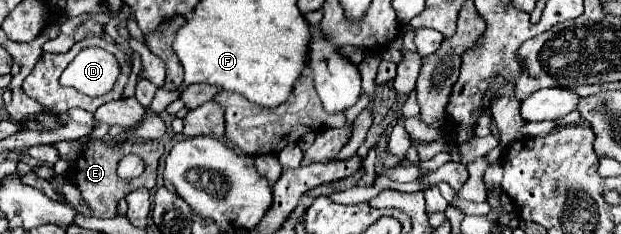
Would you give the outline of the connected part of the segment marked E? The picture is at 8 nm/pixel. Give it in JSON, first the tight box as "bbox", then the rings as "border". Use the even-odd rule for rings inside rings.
{"bbox":[66,141,164,217],"border":[[[90,141],[88,147],[80,153],[78,161],[68,169],[66,173],[66,179],[80,191],[84,203],[90,207],[90,213],[92,217],[114,217],[118,213],[118,201],[124,199],[130,191],[134,189],[140,189],[140,187],[146,187],[146,189],[152,189],[156,185],[156,167],[158,167],[158,161],[164,153],[164,145],[160,141],[124,141],[124,143],[116,143],[116,145],[108,145],[106,141]],[[128,153],[134,153],[138,155],[146,169],[144,173],[138,177],[138,179],[122,179],[118,177],[116,169],[118,169],[118,163],[124,155]]]}

